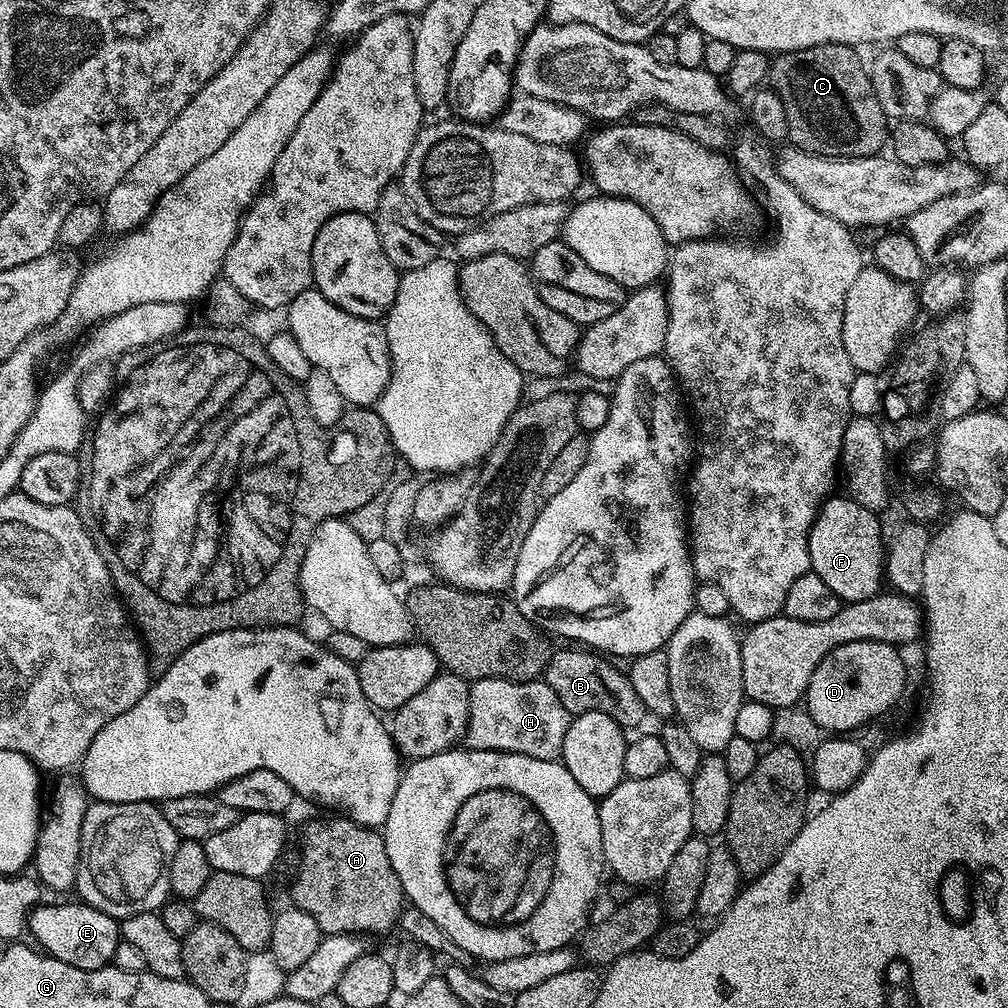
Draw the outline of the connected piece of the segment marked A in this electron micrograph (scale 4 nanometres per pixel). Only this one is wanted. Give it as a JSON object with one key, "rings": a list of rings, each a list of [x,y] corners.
{"rings":[[[329,816],[329,820],[312,820],[304,828],[304,849],[292,880],[291,903],[306,910],[324,936],[395,929],[406,897],[394,866],[390,866],[383,835],[347,816]]]}

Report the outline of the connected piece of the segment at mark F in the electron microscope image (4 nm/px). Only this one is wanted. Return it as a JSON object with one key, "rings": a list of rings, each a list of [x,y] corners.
{"rings":[[[833,494],[824,501],[812,523],[808,535],[810,571],[822,578],[842,602],[862,602],[879,596],[882,591],[886,580],[886,536],[880,533],[880,520],[877,513],[866,510],[866,506],[858,506],[858,502],[848,499],[847,495]]]}

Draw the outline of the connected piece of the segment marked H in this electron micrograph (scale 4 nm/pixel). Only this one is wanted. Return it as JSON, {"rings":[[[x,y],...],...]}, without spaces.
{"rings":[[[486,678],[471,681],[468,689],[468,729],[462,741],[473,752],[513,752],[539,760],[560,756],[570,714],[558,702],[558,694],[543,679],[517,682]]]}

